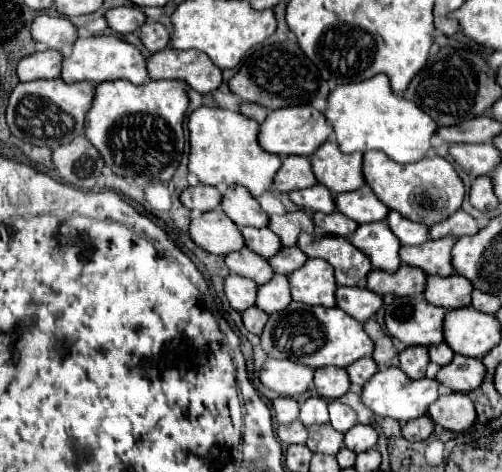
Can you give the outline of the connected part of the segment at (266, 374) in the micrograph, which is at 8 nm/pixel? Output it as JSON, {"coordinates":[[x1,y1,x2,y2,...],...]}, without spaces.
{"coordinates":[[268,359,260,371,260,381,264,383,264,387,284,397,304,393,312,385,312,377,314,371,308,369,308,365,280,359]]}

